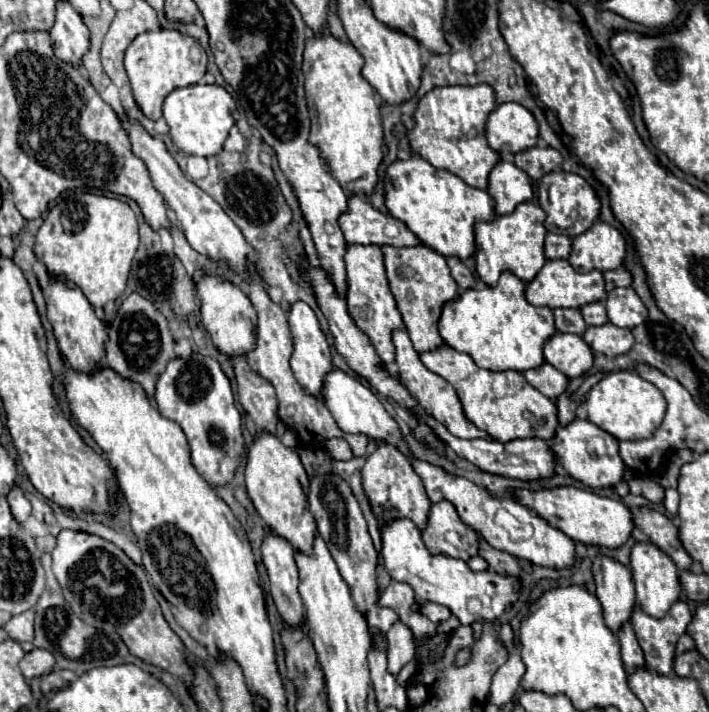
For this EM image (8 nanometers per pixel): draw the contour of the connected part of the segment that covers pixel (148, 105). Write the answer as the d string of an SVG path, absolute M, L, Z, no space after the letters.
M179 30L143 32L129 44L127 52L125 52L125 70L127 70L131 88L133 88L133 96L149 120L161 118L161 106L163 106L163 100L169 92L173 92L175 88L197 84L205 76L205 66L207 66L207 54L205 54L203 46L199 44L199 40L193 36L181 34Z

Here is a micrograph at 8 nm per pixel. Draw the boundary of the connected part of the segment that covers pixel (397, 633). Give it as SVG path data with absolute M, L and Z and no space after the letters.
M397 620L395 626L391 626L391 630L387 632L387 640L389 640L389 650L387 650L389 666L387 666L387 672L397 676L399 670L415 658L413 634L401 620Z

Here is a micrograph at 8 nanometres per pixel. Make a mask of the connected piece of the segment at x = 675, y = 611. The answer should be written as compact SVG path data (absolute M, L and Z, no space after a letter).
M675 602L665 618L651 618L639 606L633 612L631 624L639 638L639 644L645 652L647 666L663 676L673 672L675 644L679 636L685 634L687 624L691 622L691 610L685 602Z

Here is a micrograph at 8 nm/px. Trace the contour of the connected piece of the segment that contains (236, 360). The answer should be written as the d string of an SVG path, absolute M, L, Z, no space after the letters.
M233 356L231 358L233 368L235 368L235 380L237 380L237 394L239 402L245 408L245 412L253 418L257 426L257 434L263 430L275 432L277 426L277 414L275 414L275 390L271 382L255 374L245 356Z

